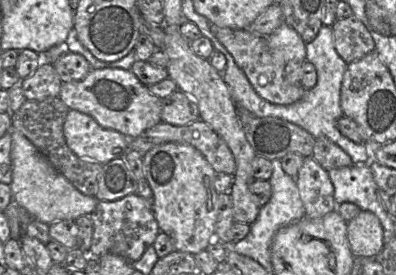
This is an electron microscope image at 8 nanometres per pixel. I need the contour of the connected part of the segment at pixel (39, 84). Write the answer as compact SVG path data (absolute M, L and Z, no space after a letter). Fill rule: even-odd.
M43 60L40 66L20 82L27 100L43 100L58 97L62 80L52 62Z

